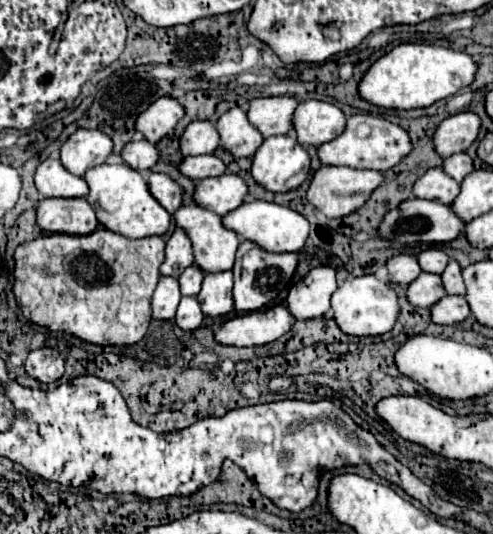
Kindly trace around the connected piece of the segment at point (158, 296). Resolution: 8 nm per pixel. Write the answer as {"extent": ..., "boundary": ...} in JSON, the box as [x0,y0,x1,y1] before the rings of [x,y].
{"extent":[152,277,180,321],"boundary":[[[160,277],[156,291],[152,295],[152,317],[168,321],[174,317],[176,307],[180,303],[180,287],[174,277]]]}

